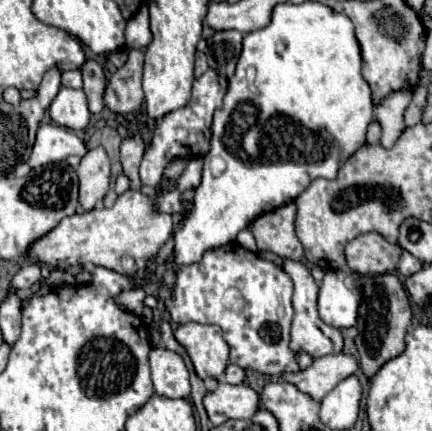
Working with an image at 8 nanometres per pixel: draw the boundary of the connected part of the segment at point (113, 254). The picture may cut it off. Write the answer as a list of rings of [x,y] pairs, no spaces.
[[[126,191],[110,209],[90,209],[82,215],[64,217],[58,227],[30,247],[26,259],[38,259],[60,269],[92,263],[126,277],[134,277],[142,265],[144,269],[148,267],[158,249],[172,237],[172,231],[172,215],[160,213],[154,199],[142,195],[140,191]]]

